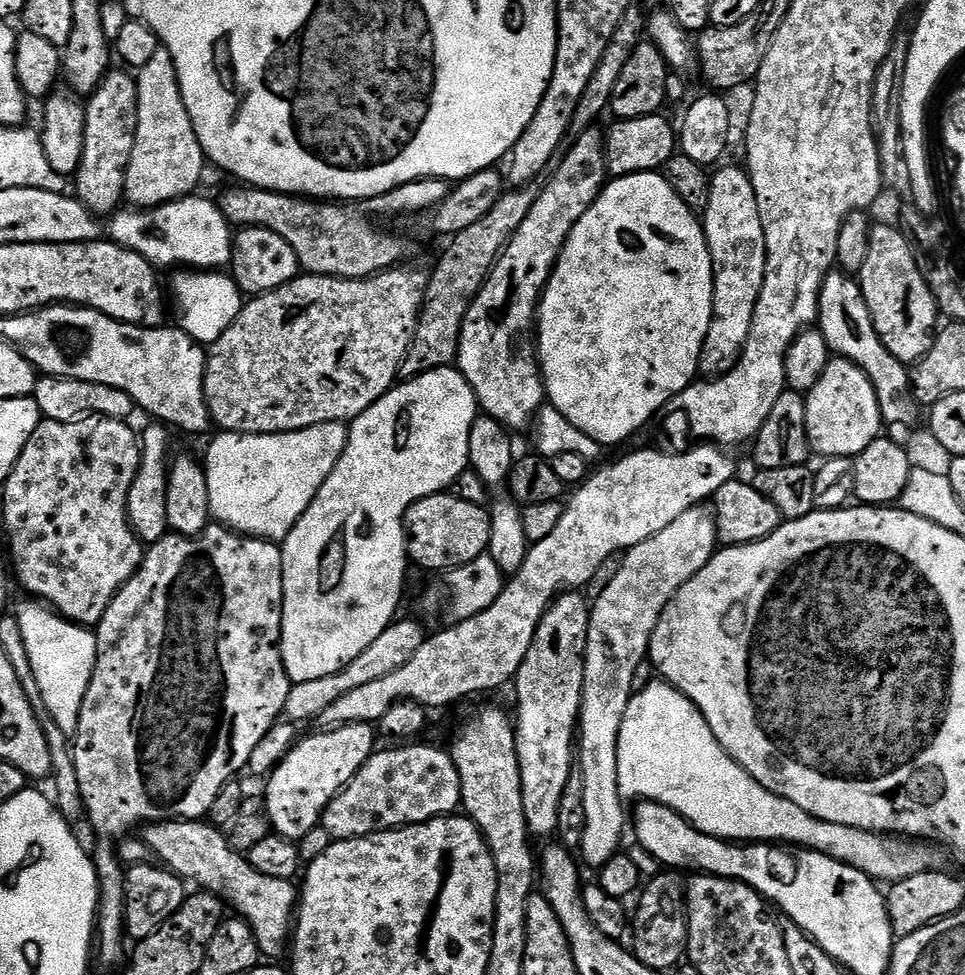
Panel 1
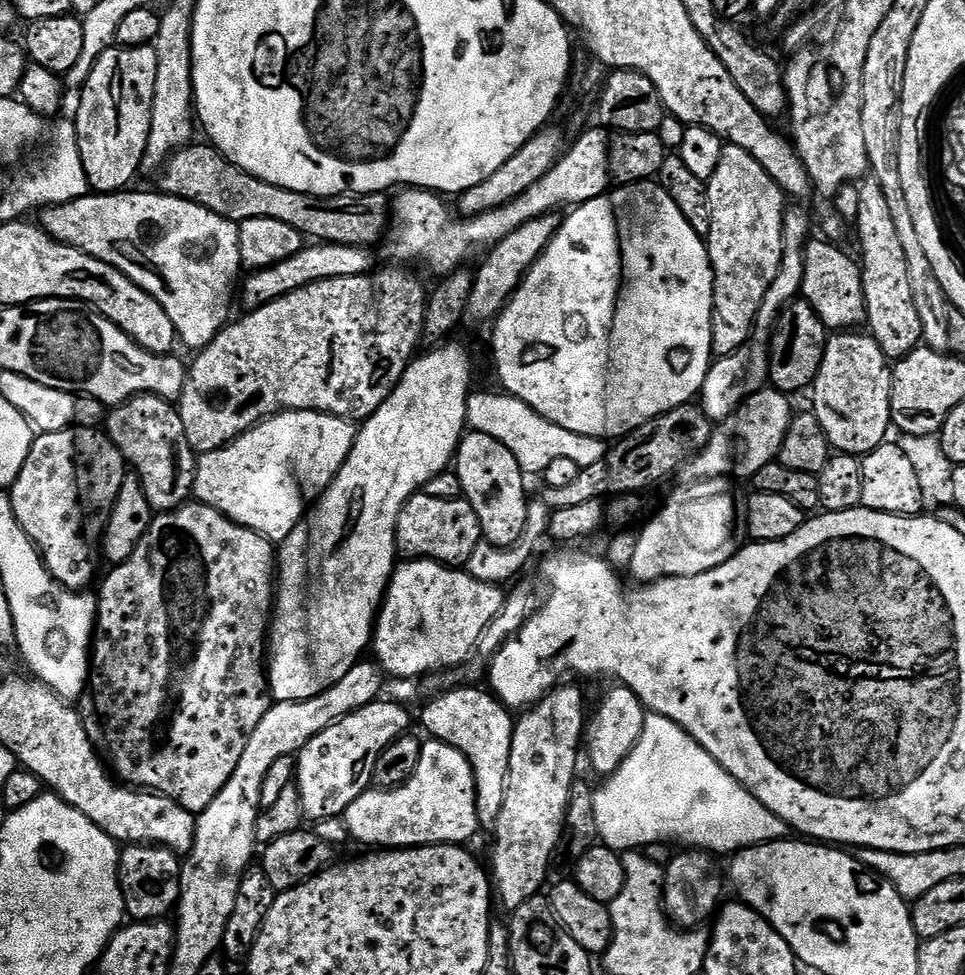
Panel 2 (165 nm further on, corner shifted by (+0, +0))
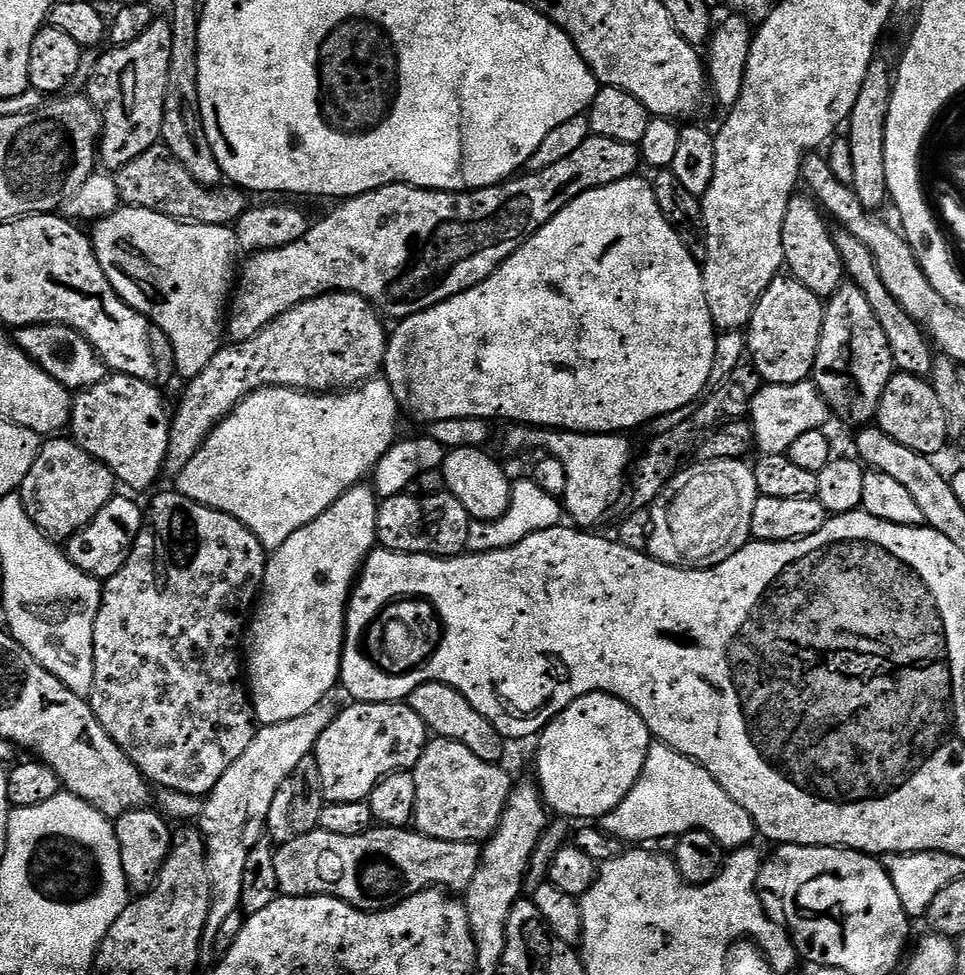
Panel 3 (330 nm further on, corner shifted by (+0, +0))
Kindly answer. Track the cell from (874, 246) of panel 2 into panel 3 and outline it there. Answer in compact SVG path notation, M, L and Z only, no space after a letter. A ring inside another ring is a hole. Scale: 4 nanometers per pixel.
M883 54L877 55L870 62L870 70L866 70L866 82L862 82L858 102L854 102L854 110L846 125L846 139L854 161L854 182L851 186L854 194L858 194L858 202L874 213L879 213L880 207L890 200L886 182L886 118L890 114L893 83L894 60Z

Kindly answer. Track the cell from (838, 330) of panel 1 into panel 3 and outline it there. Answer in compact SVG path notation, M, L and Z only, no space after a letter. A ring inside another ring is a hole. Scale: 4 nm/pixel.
M793 195L786 210L786 222L782 222L784 263L790 275L798 282L802 282L806 290L810 290L818 297L827 298L835 294L841 284L845 283L844 263L838 254L833 229L828 229L829 221L820 205L811 195L800 195Z

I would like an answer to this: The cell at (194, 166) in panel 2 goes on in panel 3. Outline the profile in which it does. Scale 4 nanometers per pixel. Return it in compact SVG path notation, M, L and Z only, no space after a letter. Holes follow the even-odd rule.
M162 142L138 154L134 162L126 162L126 166L115 169L114 175L120 199L127 207L154 210L189 224L232 226L250 207L249 197L235 186L207 188L205 184L198 183L194 174L190 174L190 170L186 170L186 166L182 166L182 162L178 162L178 158L174 158Z

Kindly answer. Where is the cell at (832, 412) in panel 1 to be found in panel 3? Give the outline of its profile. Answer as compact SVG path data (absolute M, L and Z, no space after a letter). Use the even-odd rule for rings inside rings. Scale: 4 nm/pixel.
M841 284L836 293L826 300L822 338L818 342L818 354L810 377L812 383L824 395L825 402L837 417L840 415L855 426L868 426L875 421L880 399L893 375L890 346L886 342L886 334L882 334L882 326L878 326L878 318L874 318L874 310L870 310L870 302L866 302L866 294L862 294L856 284Z

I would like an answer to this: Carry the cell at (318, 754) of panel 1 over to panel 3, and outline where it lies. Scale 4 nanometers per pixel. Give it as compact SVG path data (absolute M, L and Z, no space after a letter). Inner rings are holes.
M352 702L349 703L349 705L349 708L344 708L341 712L337 711L335 715L333 715L330 726L326 726L326 730L322 730L322 734L318 738L314 749L314 755L318 762L318 774L322 774L324 799L330 804L337 804L338 802L358 802L359 800L367 801L372 791L378 786L378 782L386 779L390 773L415 769L430 739L430 729L428 725L422 722L422 718L418 718L416 711L414 711L407 702L397 702L394 704L357 704Z

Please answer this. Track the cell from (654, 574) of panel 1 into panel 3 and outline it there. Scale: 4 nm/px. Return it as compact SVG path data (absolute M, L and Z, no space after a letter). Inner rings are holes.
M709 460L696 462L692 472L681 470L668 484L663 497L651 509L652 533L647 546L649 556L664 564L675 564L678 568L695 570L712 568L715 564L726 562L738 550L749 543L752 535L752 515L758 499L756 483L751 467L743 460Z

